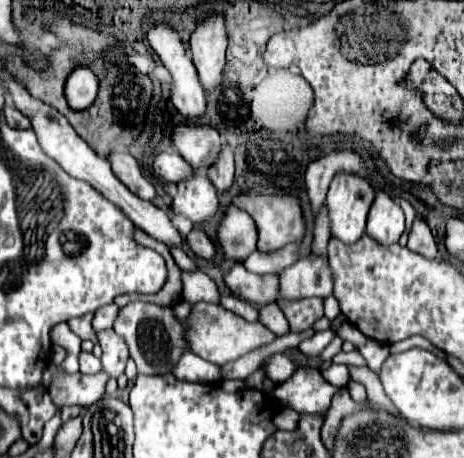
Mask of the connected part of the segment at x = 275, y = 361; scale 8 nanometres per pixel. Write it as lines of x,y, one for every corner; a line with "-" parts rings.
275,354
271,358
271,366
267,366
267,374
271,374
273,382
285,382
291,374
295,372
295,364
287,358
283,358
283,354

